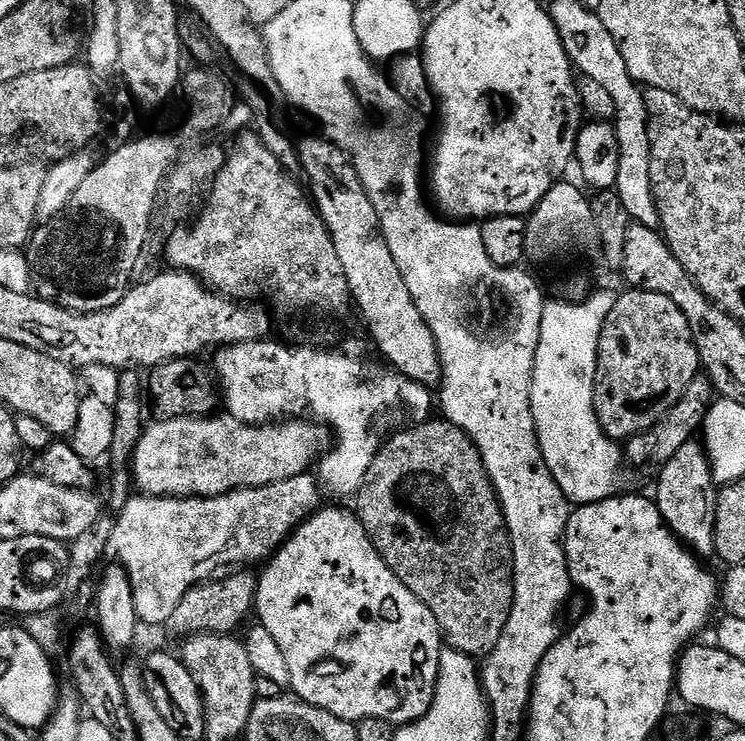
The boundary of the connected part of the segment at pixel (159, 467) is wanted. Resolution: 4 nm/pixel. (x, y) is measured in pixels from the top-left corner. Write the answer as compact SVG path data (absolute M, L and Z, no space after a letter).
M227 414L156 420L145 427L130 461L135 484L145 496L225 496L240 488L261 488L305 475L333 447L334 436L311 418L285 418L271 424L243 424Z

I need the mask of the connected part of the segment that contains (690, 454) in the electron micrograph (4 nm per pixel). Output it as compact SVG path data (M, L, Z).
M693 438L670 458L660 469L660 481L656 484L654 499L658 510L664 519L664 525L679 538L684 545L695 552L697 557L712 556L716 550L716 497L718 495L717 485L712 479L712 467L708 461L708 455L704 453L704 445L699 439Z

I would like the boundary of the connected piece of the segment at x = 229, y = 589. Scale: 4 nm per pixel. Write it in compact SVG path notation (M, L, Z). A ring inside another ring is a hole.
M236 570L223 578L216 578L211 582L196 585L184 595L178 610L174 610L174 614L168 619L167 631L172 631L174 635L180 636L179 638L202 632L215 632L217 634L235 633L237 631L235 628L248 615L250 617L253 615L257 583L258 576L255 571Z

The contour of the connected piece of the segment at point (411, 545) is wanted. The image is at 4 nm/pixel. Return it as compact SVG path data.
M429 418L417 423L416 428L408 428L397 436L385 439L381 443L370 470L366 470L366 478L362 482L360 491L354 497L354 511L362 522L370 542L378 550L378 554L390 566L392 573L400 579L402 586L410 590L423 604L428 607L430 614L440 627L443 643L456 652L461 652L473 658L483 658L498 646L498 638L502 638L502 630L506 630L506 622L510 618L510 610L514 602L514 582L512 581L512 539L506 526L504 511L500 499L496 496L494 486L486 474L486 466L482 462L482 454L474 446L474 442L458 426L454 426L443 418Z

